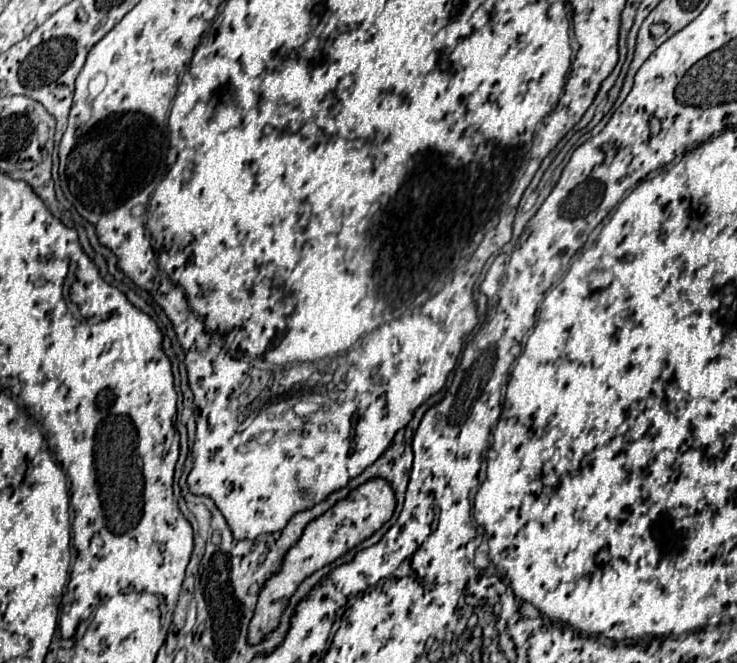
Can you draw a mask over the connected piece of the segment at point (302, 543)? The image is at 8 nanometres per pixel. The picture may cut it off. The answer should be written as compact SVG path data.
M375 478L375 480L365 482L357 490L353 490L345 500L339 500L321 518L313 520L305 528L305 532L297 540L297 544L291 546L291 550L285 554L283 568L273 578L269 578L265 588L261 590L255 616L249 624L249 640L247 642L249 644L263 642L263 638L279 626L281 614L285 612L285 608L289 604L289 598L295 594L299 584L305 578L309 578L313 572L317 572L323 566L327 566L327 564L335 562L337 558L345 556L349 550L353 550L363 540L371 538L385 522L389 522L389 518L393 516L393 510L395 510L395 496L393 496L393 490L391 490L389 482L383 480L383 478Z

